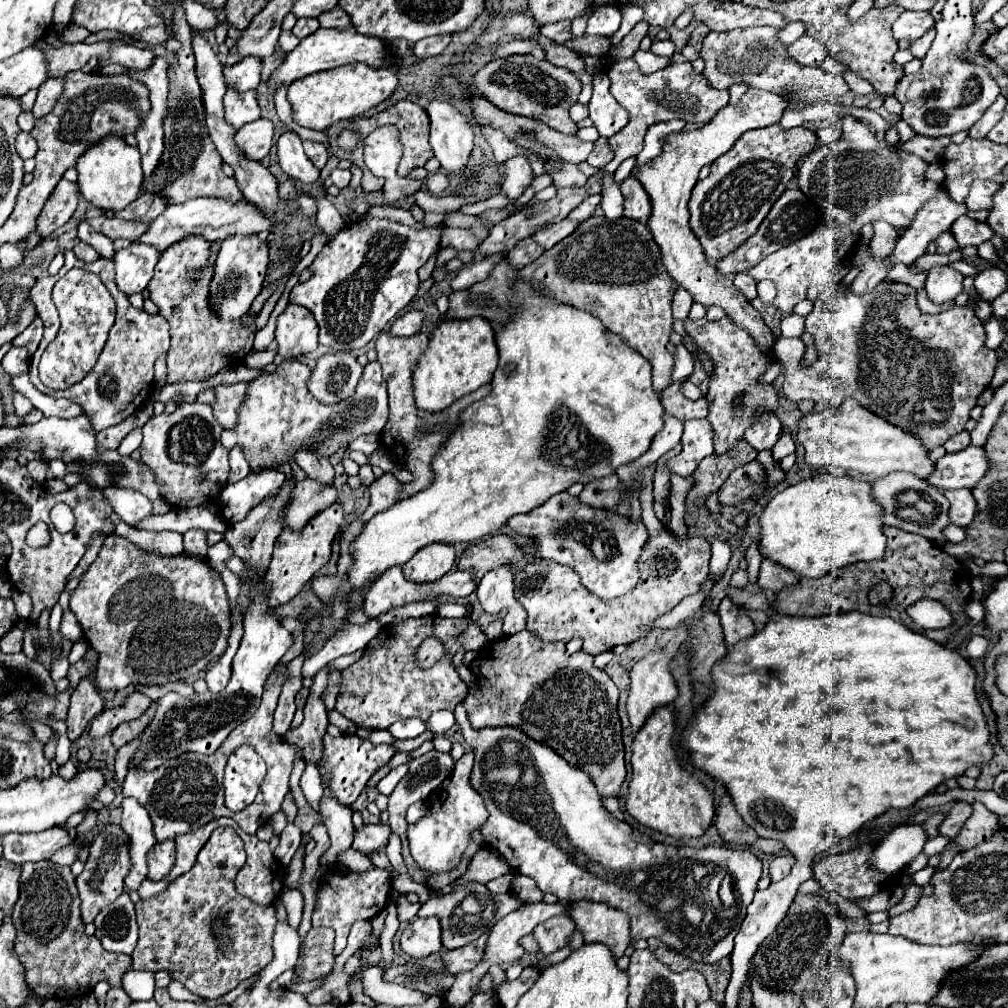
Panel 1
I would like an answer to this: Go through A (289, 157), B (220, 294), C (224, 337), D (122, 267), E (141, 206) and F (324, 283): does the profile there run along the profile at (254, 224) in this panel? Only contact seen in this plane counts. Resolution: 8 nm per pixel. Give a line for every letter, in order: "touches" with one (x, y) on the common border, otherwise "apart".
A: apart
B: touches (239, 234)
C: touches (184, 238)
D: touches (149, 245)
E: touches (160, 214)
F: apart

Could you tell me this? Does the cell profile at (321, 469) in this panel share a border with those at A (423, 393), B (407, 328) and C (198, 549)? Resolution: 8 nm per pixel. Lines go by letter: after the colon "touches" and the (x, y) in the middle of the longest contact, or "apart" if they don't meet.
A: apart
B: apart
C: apart

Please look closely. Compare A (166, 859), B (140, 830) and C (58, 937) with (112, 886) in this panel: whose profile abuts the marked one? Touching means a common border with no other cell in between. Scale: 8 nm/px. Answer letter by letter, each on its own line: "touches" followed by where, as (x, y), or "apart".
A: apart
B: touches (129, 853)
C: touches (79, 901)

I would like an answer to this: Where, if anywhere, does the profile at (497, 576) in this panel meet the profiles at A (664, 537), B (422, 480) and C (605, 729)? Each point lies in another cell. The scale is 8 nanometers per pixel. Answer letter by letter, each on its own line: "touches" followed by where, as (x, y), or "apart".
A: touches (519, 601)
B: apart
C: touches (516, 632)

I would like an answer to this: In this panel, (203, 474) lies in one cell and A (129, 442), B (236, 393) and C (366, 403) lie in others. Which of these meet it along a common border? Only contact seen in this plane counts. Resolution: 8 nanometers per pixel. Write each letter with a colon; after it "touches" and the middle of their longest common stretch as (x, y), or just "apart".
A: touches (142, 438)
B: touches (215, 417)
C: touches (222, 443)

